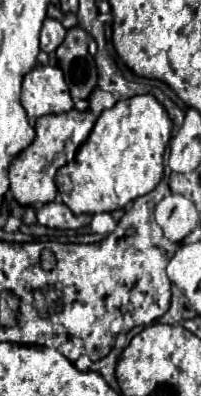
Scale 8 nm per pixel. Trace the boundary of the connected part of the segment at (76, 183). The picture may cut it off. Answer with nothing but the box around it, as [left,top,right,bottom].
[57,94,173,214]

